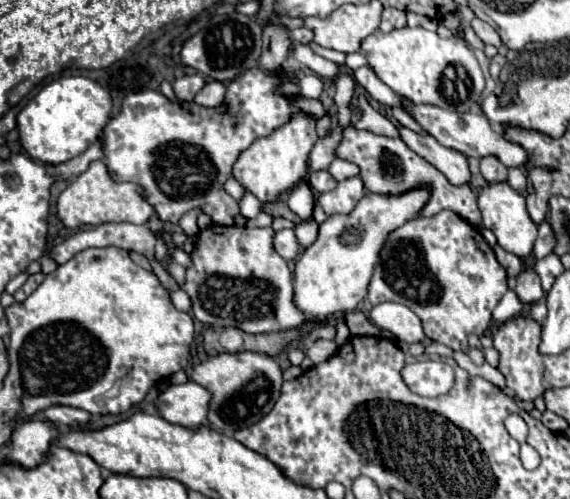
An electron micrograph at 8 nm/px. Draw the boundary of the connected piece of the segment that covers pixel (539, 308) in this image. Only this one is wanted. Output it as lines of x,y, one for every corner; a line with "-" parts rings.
541,300
541,302
535,302
535,304
531,306
529,318
535,320
535,322
539,322
539,324
543,324
543,320
547,318
547,306
543,304
543,300

